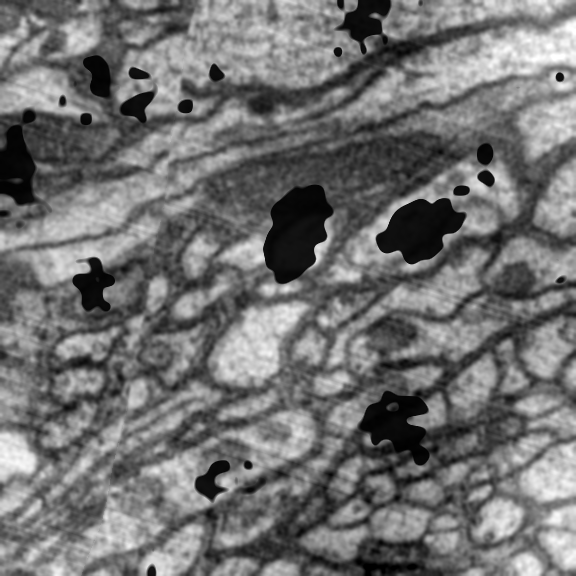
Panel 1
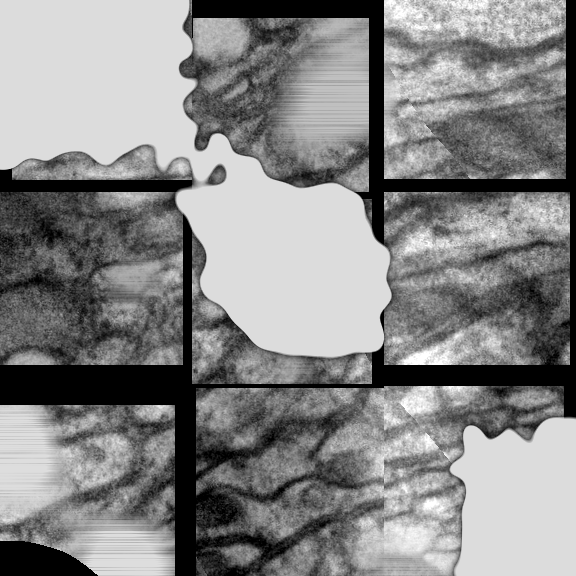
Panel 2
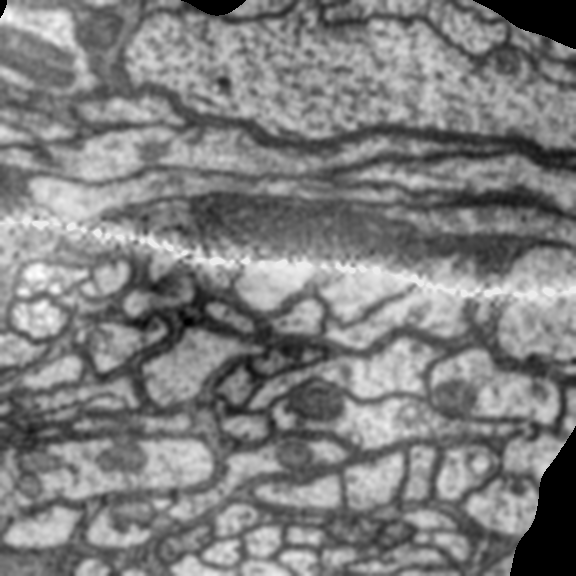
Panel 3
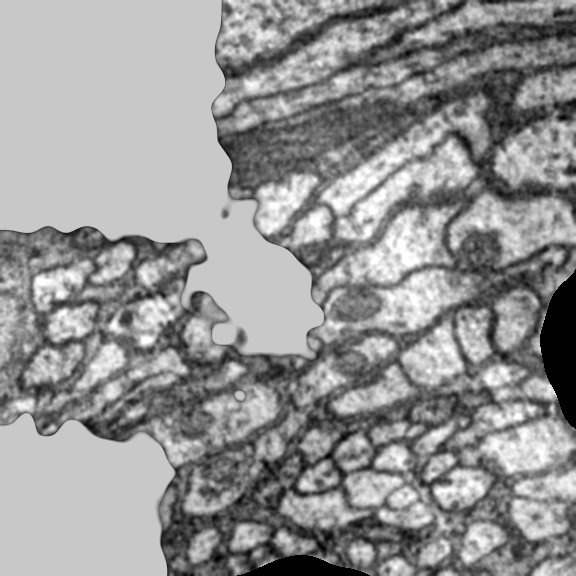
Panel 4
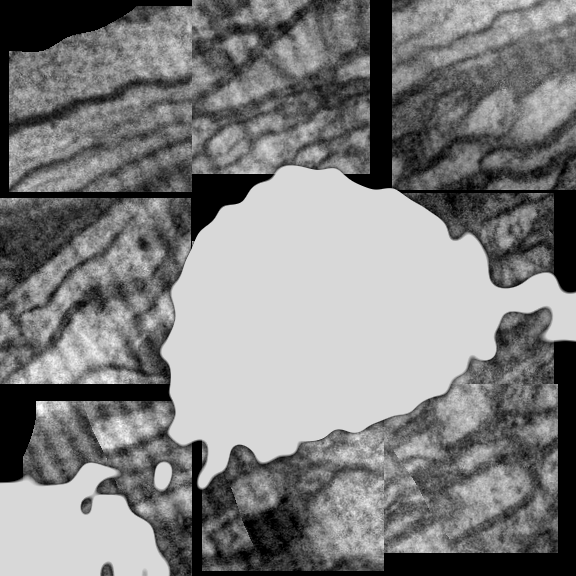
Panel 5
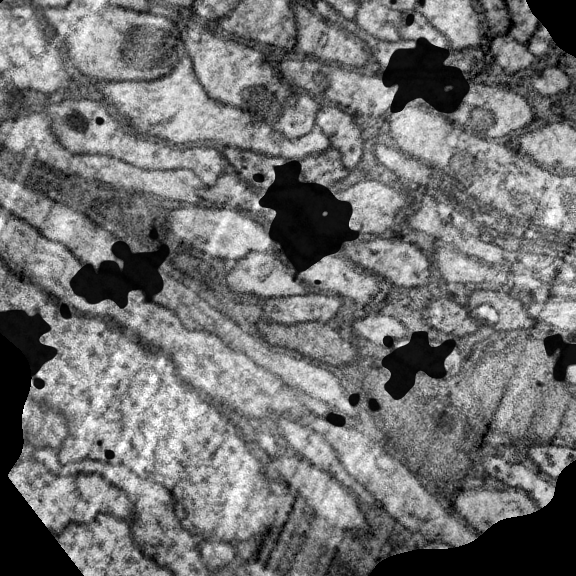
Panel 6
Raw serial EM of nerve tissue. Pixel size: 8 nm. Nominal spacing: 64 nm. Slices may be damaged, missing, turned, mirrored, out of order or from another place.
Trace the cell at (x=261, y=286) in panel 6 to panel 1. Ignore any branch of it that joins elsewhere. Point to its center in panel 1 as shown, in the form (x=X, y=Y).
(x=249, y=255)

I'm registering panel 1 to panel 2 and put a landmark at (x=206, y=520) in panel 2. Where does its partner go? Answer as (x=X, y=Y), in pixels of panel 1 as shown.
(x=387, y=344)

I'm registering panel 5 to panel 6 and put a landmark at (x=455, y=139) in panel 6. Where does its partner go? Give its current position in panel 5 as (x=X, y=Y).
(x=477, y=512)

